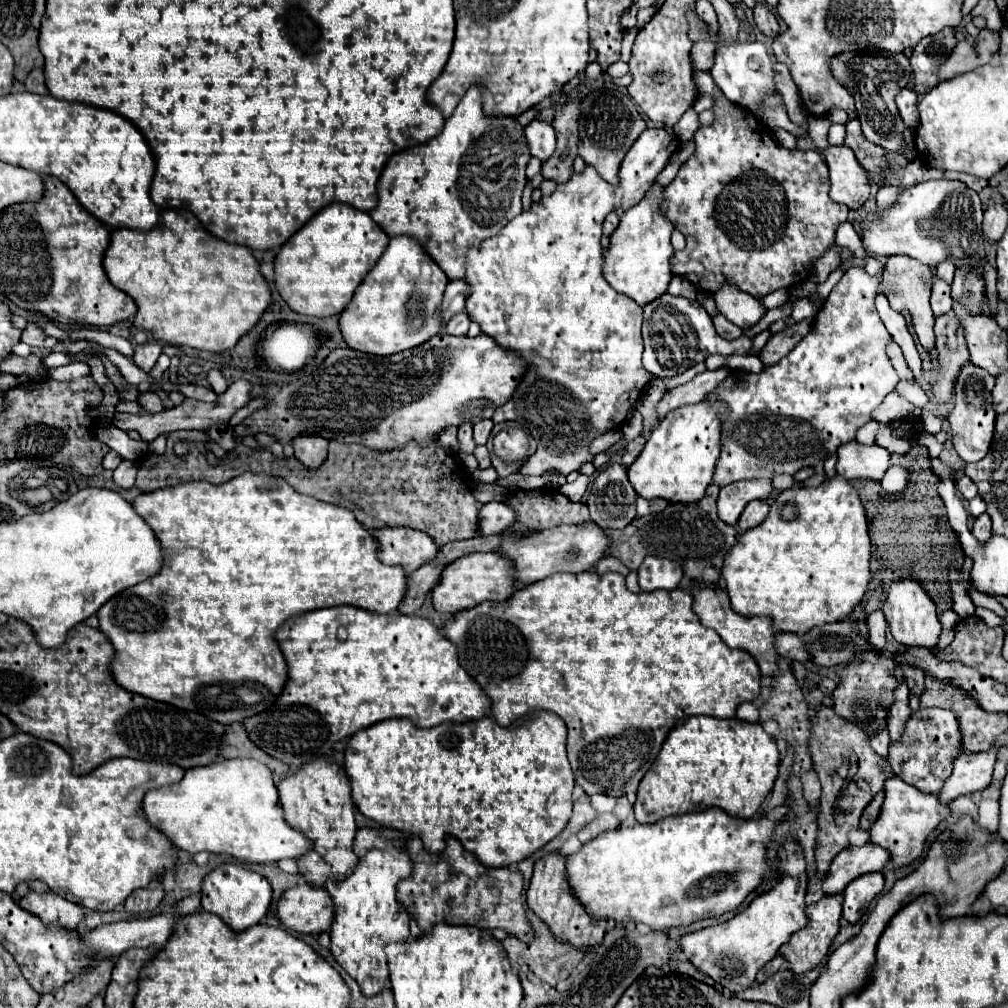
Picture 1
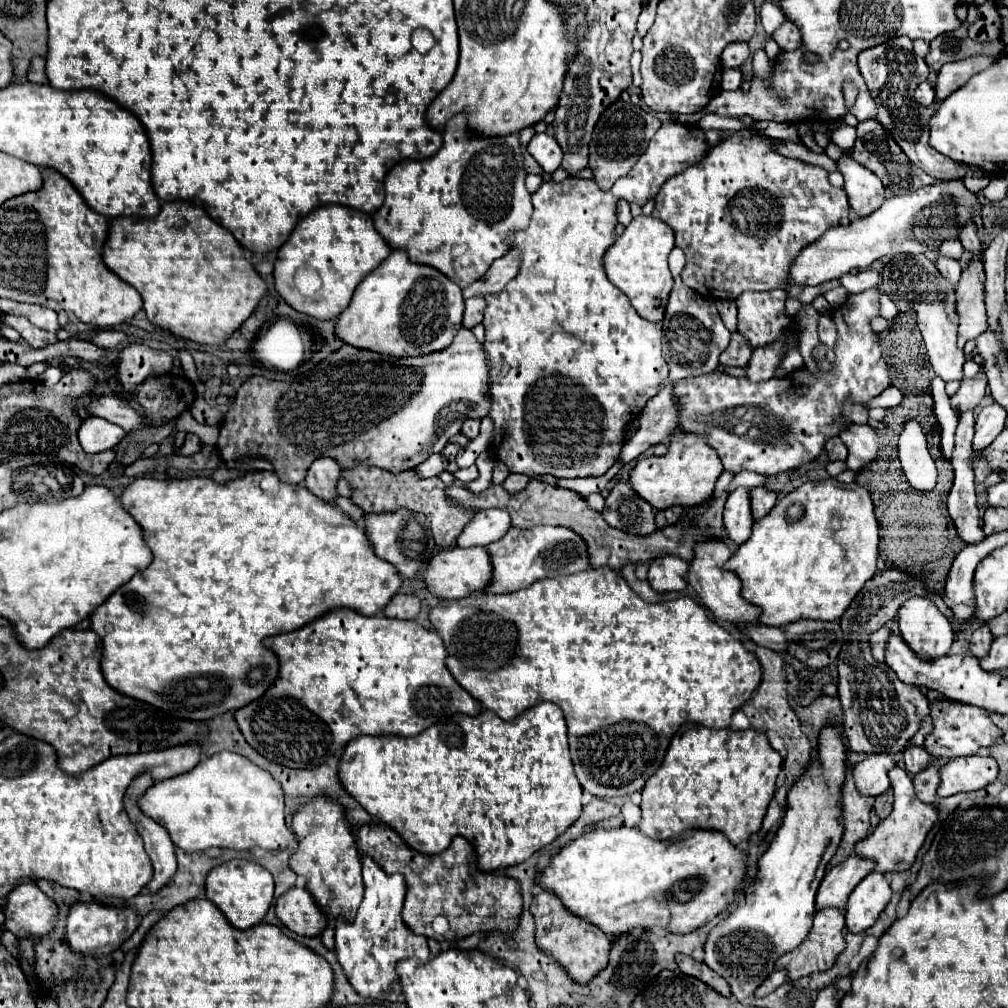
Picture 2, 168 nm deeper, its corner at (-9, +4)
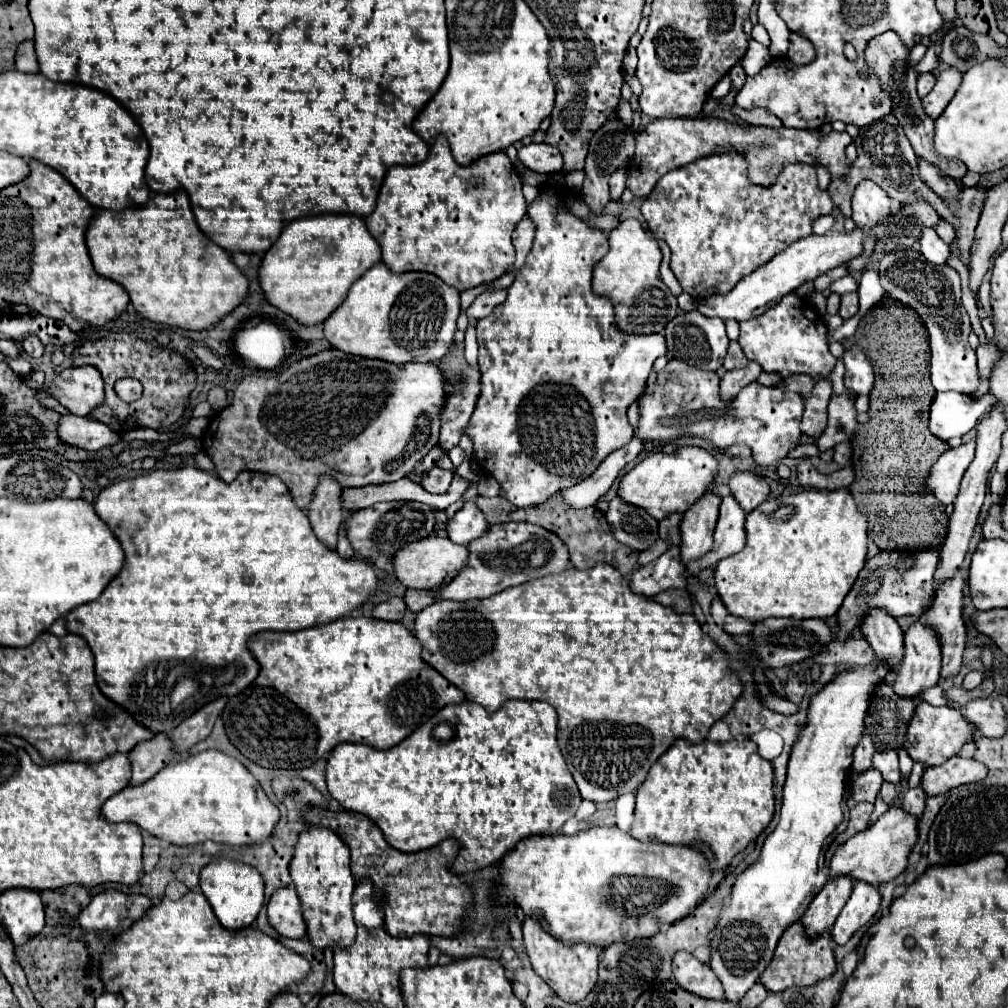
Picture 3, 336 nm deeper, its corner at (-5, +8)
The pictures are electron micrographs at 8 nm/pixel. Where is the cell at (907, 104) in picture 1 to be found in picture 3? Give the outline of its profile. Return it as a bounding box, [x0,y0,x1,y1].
[917,73,935,97]

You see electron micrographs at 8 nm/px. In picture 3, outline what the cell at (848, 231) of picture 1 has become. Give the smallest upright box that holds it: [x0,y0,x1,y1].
[813,215,835,235]

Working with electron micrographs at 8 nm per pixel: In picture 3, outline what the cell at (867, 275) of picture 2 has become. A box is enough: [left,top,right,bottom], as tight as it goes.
[829,275,857,295]

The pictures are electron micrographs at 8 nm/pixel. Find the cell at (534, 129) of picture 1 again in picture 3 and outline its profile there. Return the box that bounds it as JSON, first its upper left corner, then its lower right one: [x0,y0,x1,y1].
[519,143,563,173]

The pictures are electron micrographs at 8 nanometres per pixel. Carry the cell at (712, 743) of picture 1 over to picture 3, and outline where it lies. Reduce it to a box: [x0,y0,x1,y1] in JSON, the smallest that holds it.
[631,735,773,871]

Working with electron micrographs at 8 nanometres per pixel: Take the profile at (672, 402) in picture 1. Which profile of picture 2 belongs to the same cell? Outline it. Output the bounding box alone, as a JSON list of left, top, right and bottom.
[621,385,677,465]

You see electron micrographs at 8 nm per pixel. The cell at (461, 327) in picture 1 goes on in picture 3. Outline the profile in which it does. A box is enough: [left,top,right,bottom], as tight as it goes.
[465,291,505,321]

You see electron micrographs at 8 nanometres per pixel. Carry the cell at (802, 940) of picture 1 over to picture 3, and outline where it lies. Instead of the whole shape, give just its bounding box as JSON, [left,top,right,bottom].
[761,923,837,993]

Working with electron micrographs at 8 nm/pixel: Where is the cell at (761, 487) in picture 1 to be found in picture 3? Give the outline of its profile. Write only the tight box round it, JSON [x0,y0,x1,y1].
[687,495,745,577]

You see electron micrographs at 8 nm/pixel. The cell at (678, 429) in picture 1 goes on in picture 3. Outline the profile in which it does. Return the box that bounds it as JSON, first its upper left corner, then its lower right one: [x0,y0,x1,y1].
[619,445,719,521]

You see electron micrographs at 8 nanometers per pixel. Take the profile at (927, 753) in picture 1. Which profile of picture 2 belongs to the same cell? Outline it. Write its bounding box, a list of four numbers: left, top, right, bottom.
[913,757,939,805]

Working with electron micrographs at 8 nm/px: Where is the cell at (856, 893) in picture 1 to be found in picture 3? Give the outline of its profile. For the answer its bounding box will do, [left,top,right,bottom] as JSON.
[831,881,881,945]

